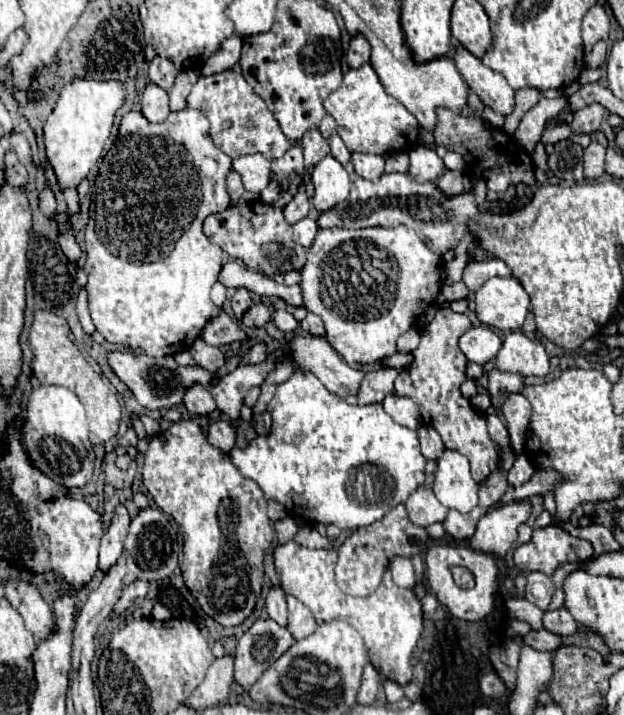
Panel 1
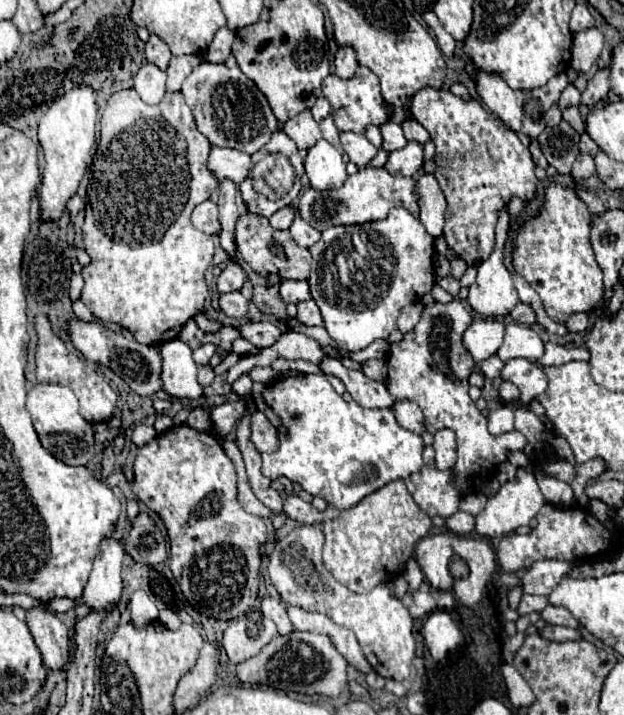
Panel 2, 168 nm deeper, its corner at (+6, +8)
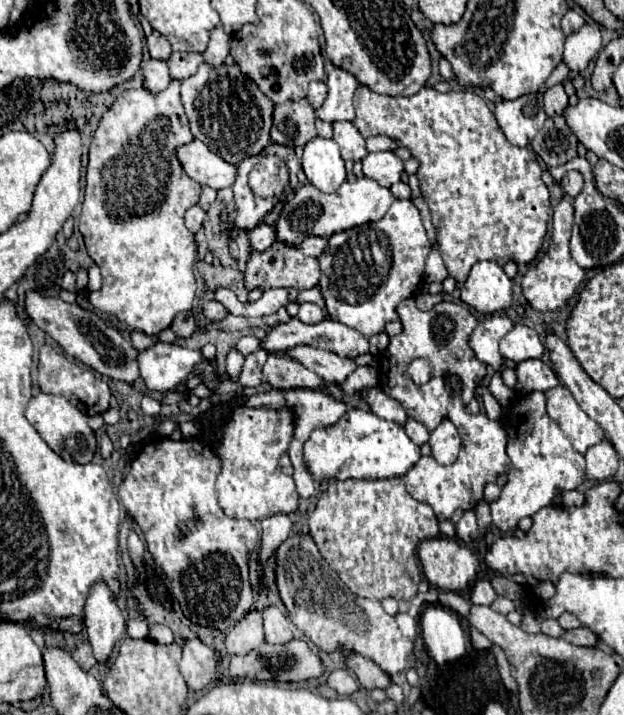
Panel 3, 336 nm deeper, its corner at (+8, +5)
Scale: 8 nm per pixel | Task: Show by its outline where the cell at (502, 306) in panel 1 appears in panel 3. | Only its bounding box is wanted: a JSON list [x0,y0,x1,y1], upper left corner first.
[461,262,513,314]

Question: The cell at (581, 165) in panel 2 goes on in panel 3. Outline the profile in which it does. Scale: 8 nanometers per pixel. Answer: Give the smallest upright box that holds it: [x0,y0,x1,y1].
[561,170,583,198]

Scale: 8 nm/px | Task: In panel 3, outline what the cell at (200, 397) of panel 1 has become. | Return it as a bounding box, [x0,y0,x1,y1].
[137,342,206,392]

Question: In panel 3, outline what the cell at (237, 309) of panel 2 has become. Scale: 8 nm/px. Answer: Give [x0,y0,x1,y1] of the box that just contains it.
[203,300,227,322]

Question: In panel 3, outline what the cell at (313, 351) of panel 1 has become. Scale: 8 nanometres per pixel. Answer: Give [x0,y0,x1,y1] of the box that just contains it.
[363,388,407,424]

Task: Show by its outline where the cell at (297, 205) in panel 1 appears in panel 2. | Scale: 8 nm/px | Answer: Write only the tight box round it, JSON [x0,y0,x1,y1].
[269,205,295,229]

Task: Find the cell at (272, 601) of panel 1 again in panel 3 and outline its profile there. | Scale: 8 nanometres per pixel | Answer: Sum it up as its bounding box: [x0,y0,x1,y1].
[263,606,293,644]

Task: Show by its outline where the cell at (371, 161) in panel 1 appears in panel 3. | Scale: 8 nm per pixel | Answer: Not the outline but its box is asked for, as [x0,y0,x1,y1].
[333,122,367,162]

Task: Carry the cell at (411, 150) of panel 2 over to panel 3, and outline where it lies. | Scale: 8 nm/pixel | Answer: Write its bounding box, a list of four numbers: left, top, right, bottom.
[361,152,403,188]

